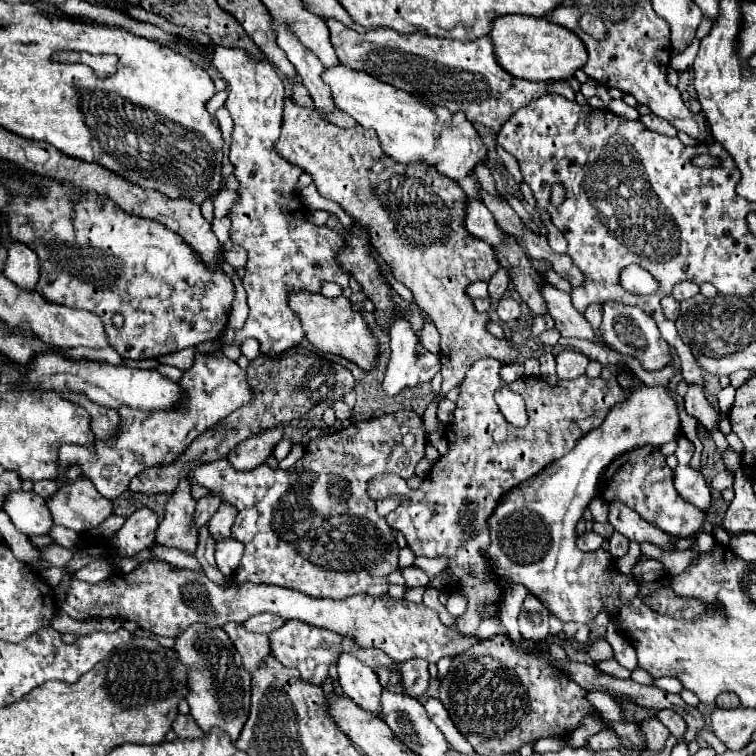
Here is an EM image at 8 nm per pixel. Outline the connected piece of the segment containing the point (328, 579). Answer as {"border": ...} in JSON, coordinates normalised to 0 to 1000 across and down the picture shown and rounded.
{"border":[[[526,544],[526,546],[519,546],[519,549],[503,549],[500,554],[489,554],[489,557],[474,557],[471,562],[463,562],[458,567],[450,567],[444,573],[437,573],[437,575],[426,575],[421,581],[413,583],[413,594],[405,594],[402,604],[397,610],[392,610],[392,615],[384,620],[384,623],[373,623],[373,620],[365,620],[360,623],[352,612],[328,623],[328,626],[317,626],[312,620],[307,620],[302,615],[299,607],[288,607],[288,610],[280,610],[280,612],[265,612],[259,618],[254,618],[254,623],[249,626],[249,634],[254,642],[267,642],[267,644],[275,644],[280,649],[280,655],[291,657],[294,665],[302,665],[307,671],[312,671],[315,681],[310,687],[310,694],[307,694],[307,710],[312,716],[317,716],[323,721],[323,734],[320,734],[320,742],[315,747],[315,753],[307,758],[312,774],[323,774],[323,771],[336,771],[336,774],[368,774],[368,776],[378,776],[378,779],[392,779],[392,782],[399,782],[410,790],[437,790],[437,792],[455,792],[455,790],[466,790],[466,787],[474,787],[474,784],[484,784],[484,787],[492,787],[492,790],[503,790],[513,782],[513,758],[524,755],[526,753],[526,721],[521,716],[521,705],[519,700],[513,697],[513,692],[508,689],[508,684],[500,681],[497,676],[497,663],[492,663],[487,657],[487,639],[497,631],[497,628],[511,628],[511,626],[524,626],[529,628],[532,634],[540,634],[548,628],[548,618],[550,612],[563,602],[563,570],[561,570],[561,562],[558,562],[558,554],[548,546],[548,544]]]}

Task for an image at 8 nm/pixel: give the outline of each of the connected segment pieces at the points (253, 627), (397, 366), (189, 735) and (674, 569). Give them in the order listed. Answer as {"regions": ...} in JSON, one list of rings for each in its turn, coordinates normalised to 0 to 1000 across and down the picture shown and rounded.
{"regions":[[[[347,811],[347,813],[339,813],[339,816],[331,816],[328,821],[320,824],[320,829],[331,837],[360,837],[362,832],[368,832],[370,827],[376,824],[373,816],[360,816],[360,811]]],[[[524,425],[513,443],[519,470],[511,491],[516,507],[508,507],[511,520],[524,522],[542,509],[571,504],[571,499],[582,491],[582,472],[553,454],[542,430],[537,425]]],[[[238,946],[233,954],[230,954],[230,970],[238,975],[238,978],[265,978],[270,975],[267,964],[259,959],[259,954],[251,948],[251,946]]],[[[847,721],[849,731],[857,731],[857,737],[868,737],[870,742],[878,745],[878,753],[884,761],[899,761],[913,753],[915,745],[921,745],[923,731],[921,726],[907,726],[907,729],[894,729],[894,731],[878,731],[868,726],[865,721]]]]}

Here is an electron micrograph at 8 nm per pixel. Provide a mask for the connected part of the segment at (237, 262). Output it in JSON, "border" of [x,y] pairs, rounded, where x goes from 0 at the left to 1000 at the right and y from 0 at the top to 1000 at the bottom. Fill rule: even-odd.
{"border":[[[310,324],[310,329],[304,329],[304,332],[296,332],[296,340],[310,356],[325,353],[325,332],[317,324]]]}

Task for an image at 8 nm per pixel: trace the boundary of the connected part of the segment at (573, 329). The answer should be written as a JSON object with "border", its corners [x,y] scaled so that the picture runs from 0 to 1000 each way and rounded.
{"border":[[[720,377],[717,382],[720,396],[725,401],[725,414],[733,419],[735,425],[735,435],[741,438],[743,446],[765,446],[765,448],[778,448],[786,454],[794,454],[804,462],[810,462],[796,443],[791,443],[783,430],[775,425],[775,419],[770,414],[765,414],[757,401],[754,401],[754,388],[735,382],[733,377]]]}

